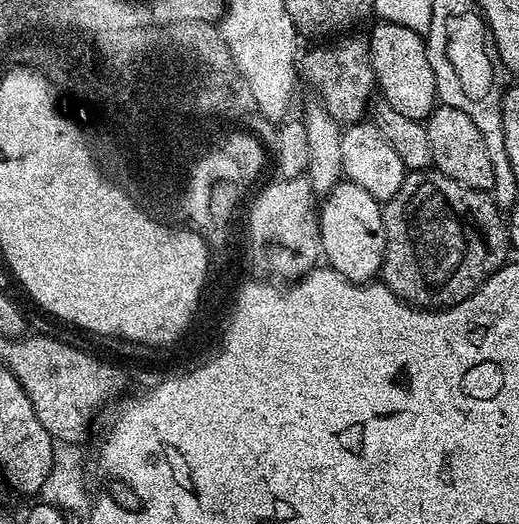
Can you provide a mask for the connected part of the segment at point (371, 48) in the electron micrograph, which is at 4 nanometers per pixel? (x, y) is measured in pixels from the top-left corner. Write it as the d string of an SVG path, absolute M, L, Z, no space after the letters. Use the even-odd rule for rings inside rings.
M383 21L375 24L377 27L372 32L367 32L368 52L370 53L370 65L376 74L378 91L383 102L390 105L390 109L402 113L405 117L427 120L433 107L437 106L436 86L434 85L434 69L430 69L430 57L426 57L426 45L424 36L414 33L414 29L406 29L402 25L394 25Z

